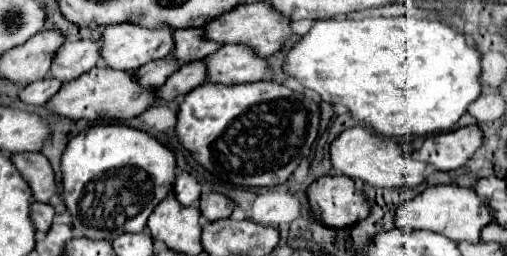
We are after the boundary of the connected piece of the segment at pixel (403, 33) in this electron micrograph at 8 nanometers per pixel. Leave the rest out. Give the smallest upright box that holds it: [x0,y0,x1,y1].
[282,16,482,136]

